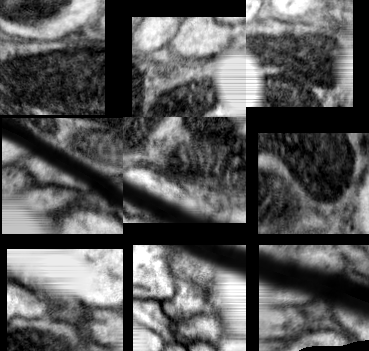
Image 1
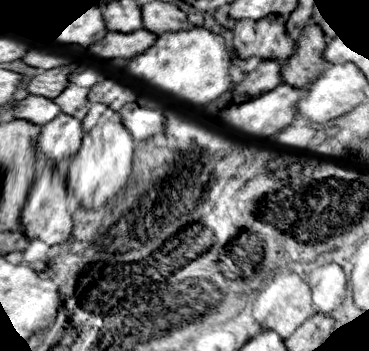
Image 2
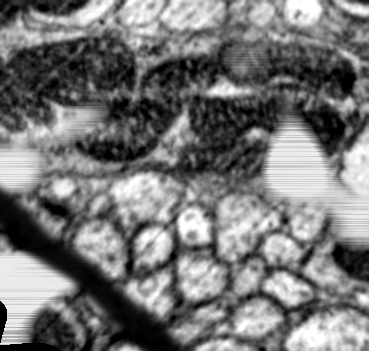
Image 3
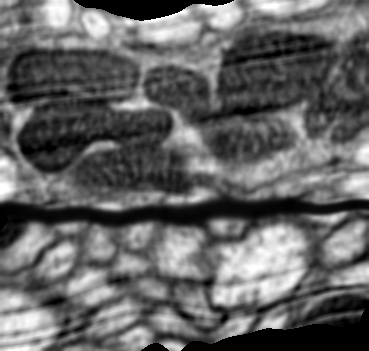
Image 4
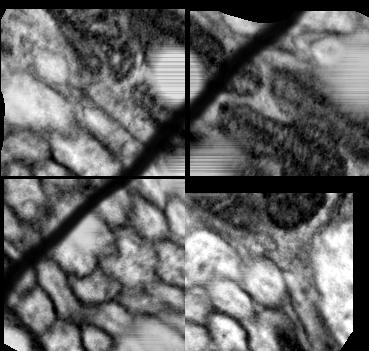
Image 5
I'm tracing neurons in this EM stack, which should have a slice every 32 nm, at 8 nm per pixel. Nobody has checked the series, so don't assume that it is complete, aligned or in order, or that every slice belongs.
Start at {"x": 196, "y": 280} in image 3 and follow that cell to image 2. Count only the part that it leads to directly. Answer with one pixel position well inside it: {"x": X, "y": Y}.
{"x": 107, "y": 91}

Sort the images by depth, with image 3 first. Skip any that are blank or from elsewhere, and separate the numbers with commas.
3, 1, 4, 5, 2

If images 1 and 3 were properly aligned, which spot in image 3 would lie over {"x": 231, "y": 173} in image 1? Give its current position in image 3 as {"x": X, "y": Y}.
{"x": 236, "y": 169}

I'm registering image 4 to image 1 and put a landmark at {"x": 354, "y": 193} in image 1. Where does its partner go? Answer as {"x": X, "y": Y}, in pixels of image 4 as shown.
{"x": 23, "y": 166}

